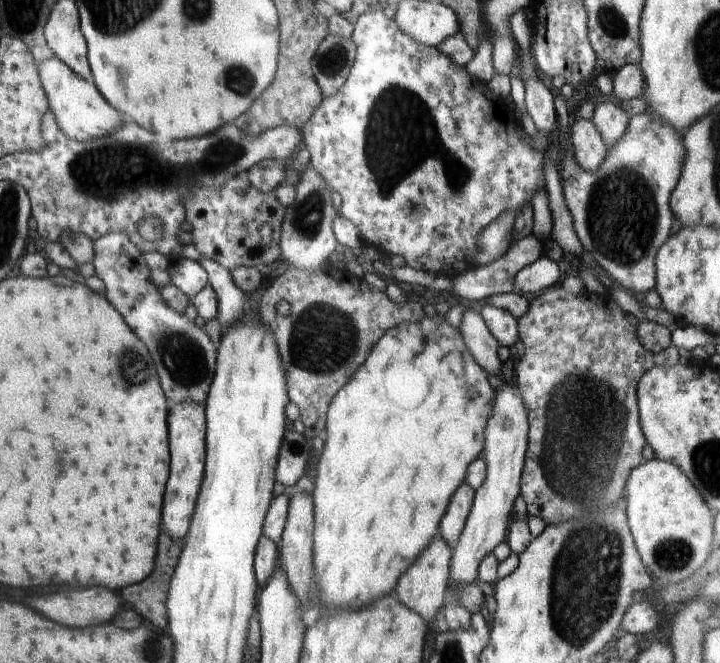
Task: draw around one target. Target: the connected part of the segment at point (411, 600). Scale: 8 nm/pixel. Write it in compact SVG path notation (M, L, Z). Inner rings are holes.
M438 534L399 578L393 595L400 603L429 621L437 617L446 600L453 547Z

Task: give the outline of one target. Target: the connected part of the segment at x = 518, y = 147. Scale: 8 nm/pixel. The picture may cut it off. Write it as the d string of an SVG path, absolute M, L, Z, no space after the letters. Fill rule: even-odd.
M368 11L361 14L353 25L351 39L357 51L347 81L334 96L323 97L320 106L302 128L304 142L310 153L310 162L334 190L337 210L358 227L362 245L374 247L389 257L395 254L402 256L410 268L454 276L462 266L474 264L472 247L476 246L479 232L492 220L504 214L505 210L513 210L518 215L524 202L528 200L531 202L536 190L543 189L546 192L543 172L546 152L532 149L522 141L518 133L525 131L518 124L514 112L508 108L504 99L497 97L490 90L487 83L471 77L464 67L459 67L436 47L426 46L415 38L410 38L398 28L395 20L388 19L382 11Z

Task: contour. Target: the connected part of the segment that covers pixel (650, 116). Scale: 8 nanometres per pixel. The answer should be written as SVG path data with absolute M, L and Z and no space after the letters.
M646 110L640 114L636 114L629 119L628 126L625 128L624 134L616 139L611 145L607 146L602 162L598 165L595 171L587 171L583 169L577 160L572 156L565 154L561 160L561 185L570 216L572 217L572 226L574 232L582 244L584 250L598 262L598 264L612 276L618 284L622 284L624 288L633 293L646 295L649 290L655 288L655 256L659 248L668 240L670 230L672 230L672 221L675 219L674 213L669 205L671 192L674 191L682 174L682 169L685 163L685 146L683 143L683 133L678 132L672 125L667 125L666 121L660 121L655 117L654 113Z

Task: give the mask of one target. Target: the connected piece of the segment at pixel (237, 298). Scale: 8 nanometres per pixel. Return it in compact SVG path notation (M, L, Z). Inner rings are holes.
M202 255L198 260L209 276L209 285L214 289L218 299L220 324L224 331L236 321L242 319L247 306L246 293L234 282L229 270L220 266L215 260Z

